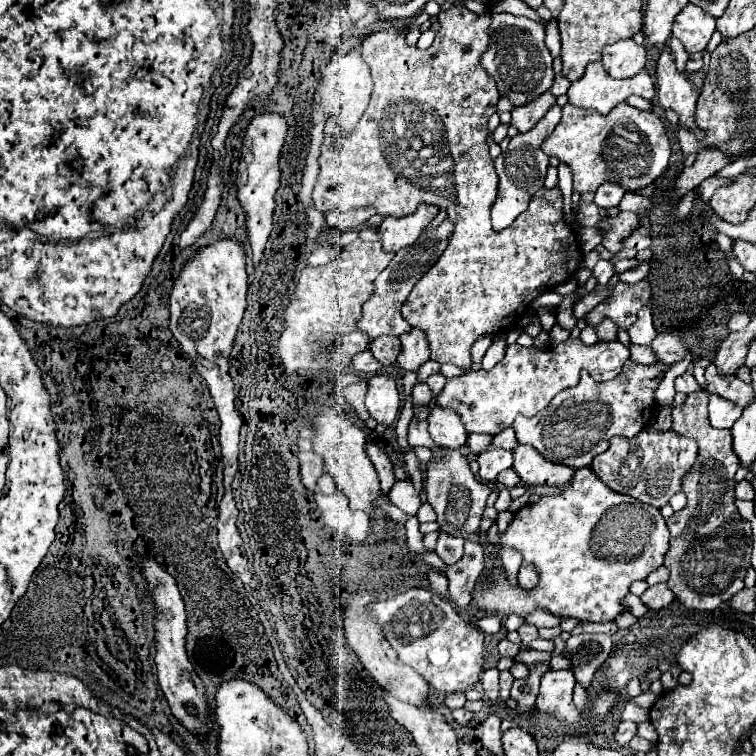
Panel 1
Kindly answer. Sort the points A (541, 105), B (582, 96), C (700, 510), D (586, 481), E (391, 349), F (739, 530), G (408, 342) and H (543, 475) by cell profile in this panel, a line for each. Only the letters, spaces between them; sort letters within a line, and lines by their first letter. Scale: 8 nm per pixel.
A
B
C F
D
E
G
H

